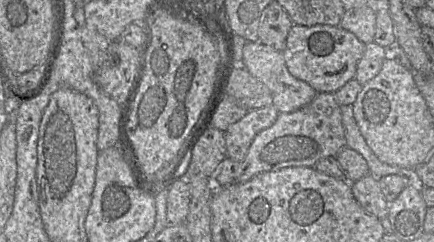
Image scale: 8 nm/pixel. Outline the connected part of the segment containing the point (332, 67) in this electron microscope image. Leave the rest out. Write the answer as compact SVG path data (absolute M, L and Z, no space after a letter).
M293 25L283 50L289 73L310 85L317 93L335 93L355 78L356 68L363 56L365 44L340 26Z

